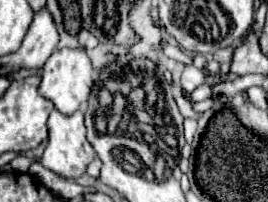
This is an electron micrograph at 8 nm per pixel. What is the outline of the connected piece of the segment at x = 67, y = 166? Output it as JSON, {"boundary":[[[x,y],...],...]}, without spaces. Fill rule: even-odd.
{"boundary":[[[52,111],[48,117],[48,145],[40,157],[40,163],[54,171],[56,175],[62,175],[66,179],[78,179],[86,173],[86,167],[96,157],[94,147],[86,139],[86,127],[84,127],[84,111],[76,111],[74,115],[62,115],[60,111]]]}

